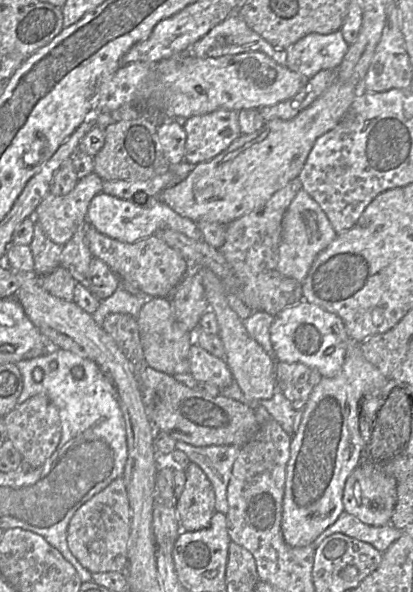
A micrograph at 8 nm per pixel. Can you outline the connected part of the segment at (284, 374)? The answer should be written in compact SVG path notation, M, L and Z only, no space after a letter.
M276 363L276 388L291 402L295 410L303 410L314 387L320 382L320 373L302 363Z

